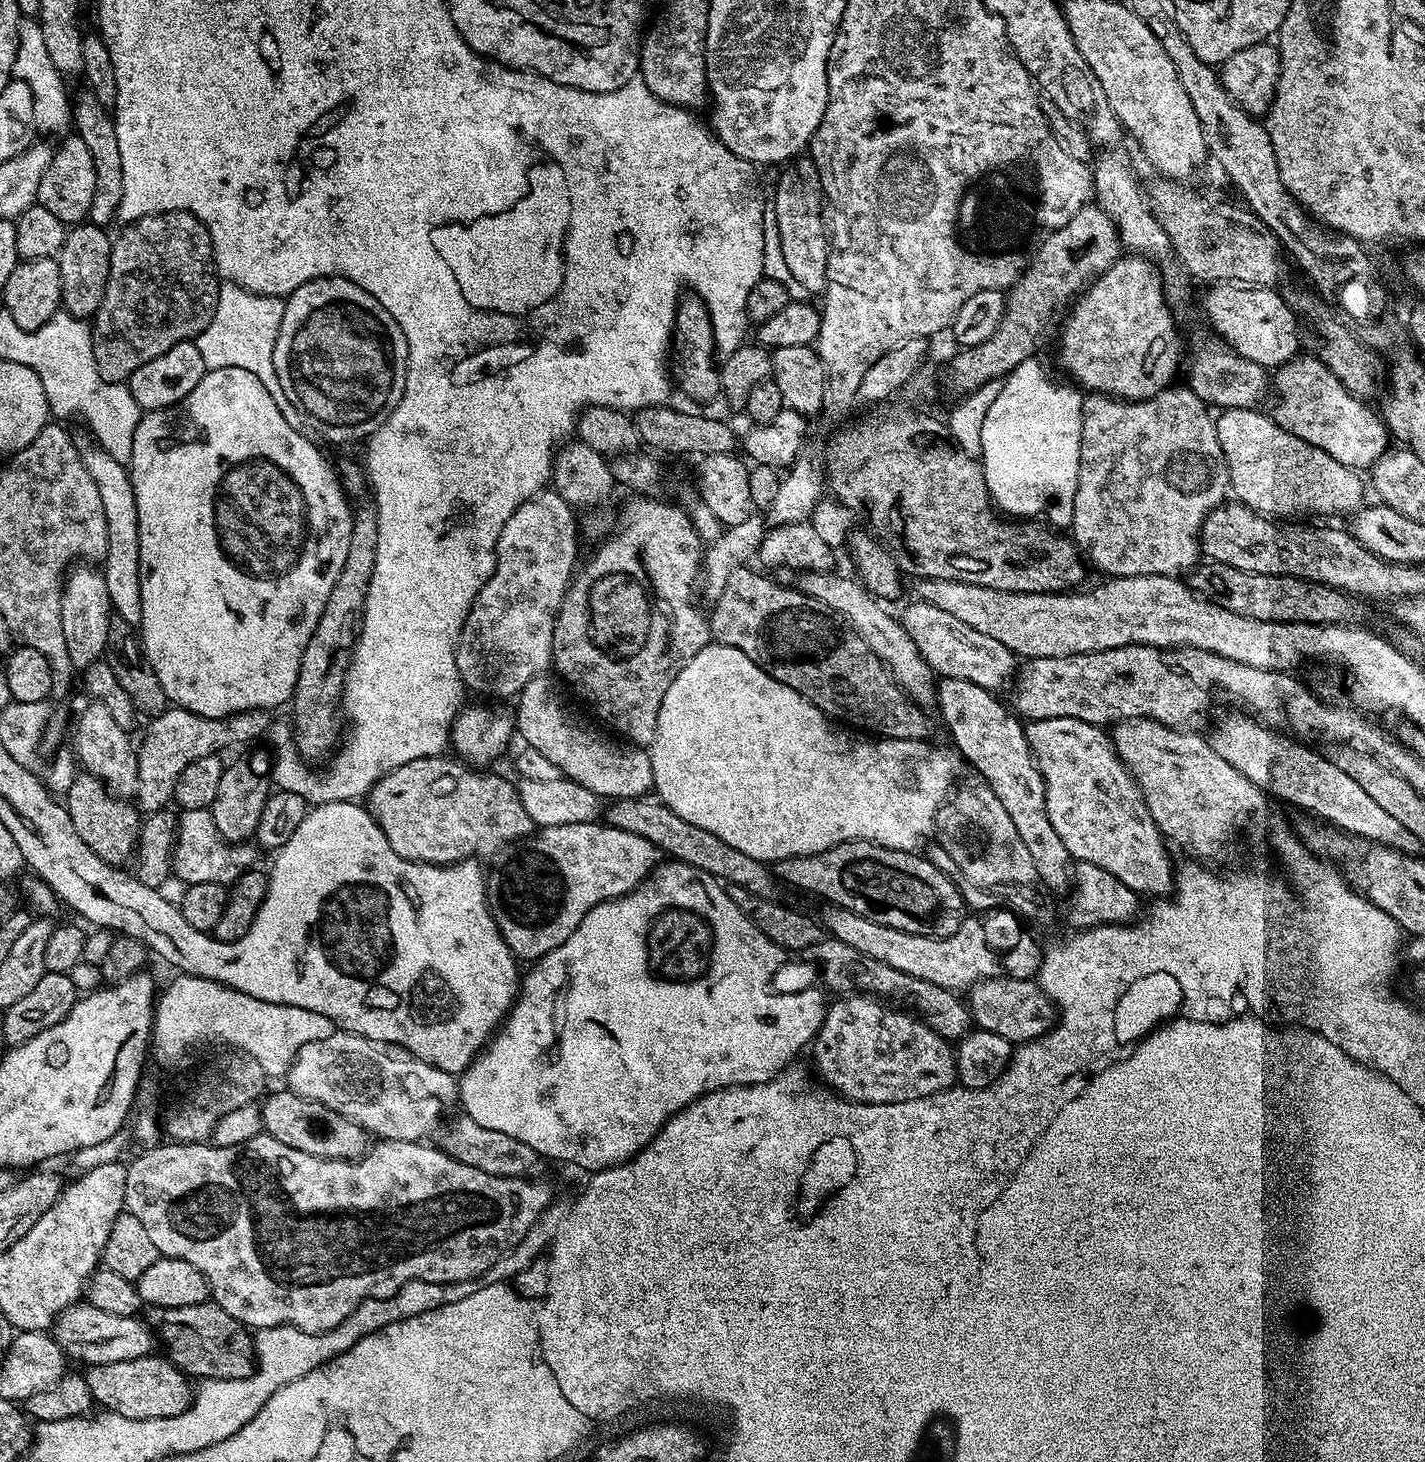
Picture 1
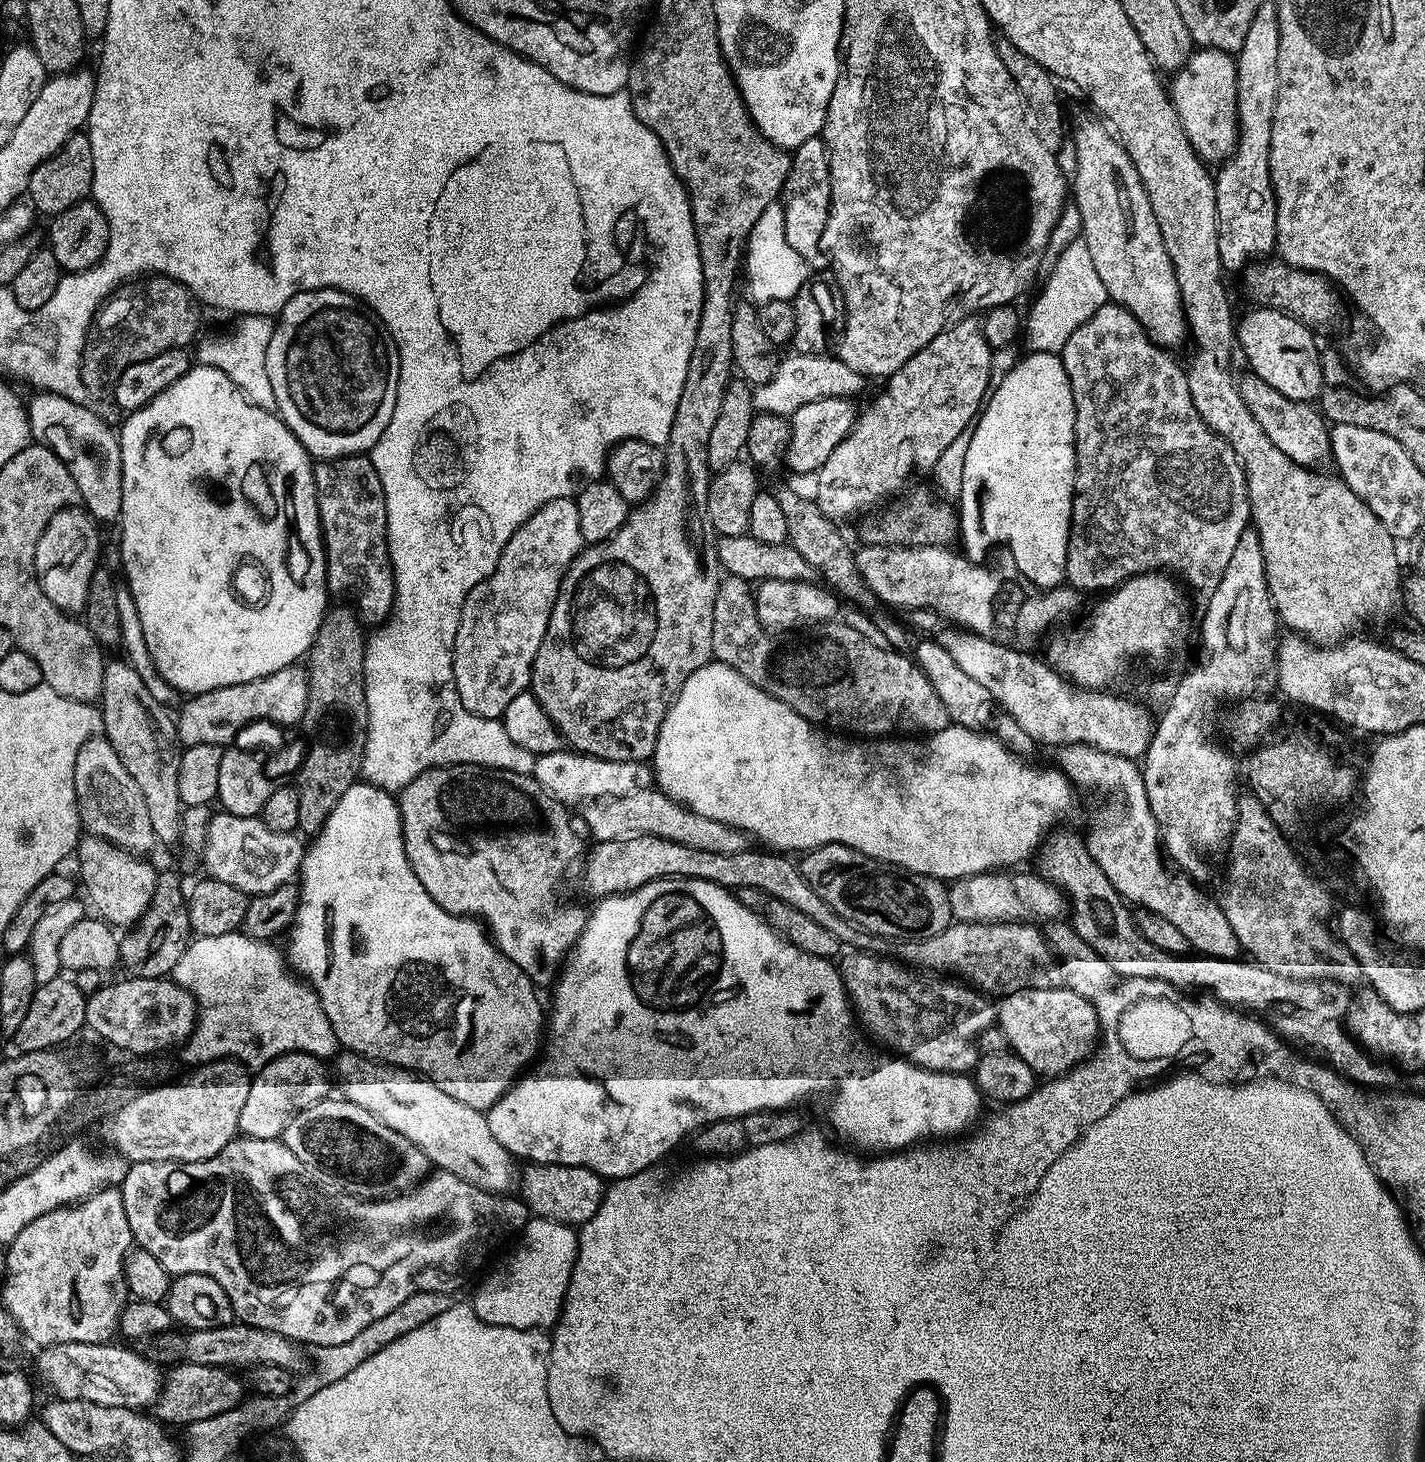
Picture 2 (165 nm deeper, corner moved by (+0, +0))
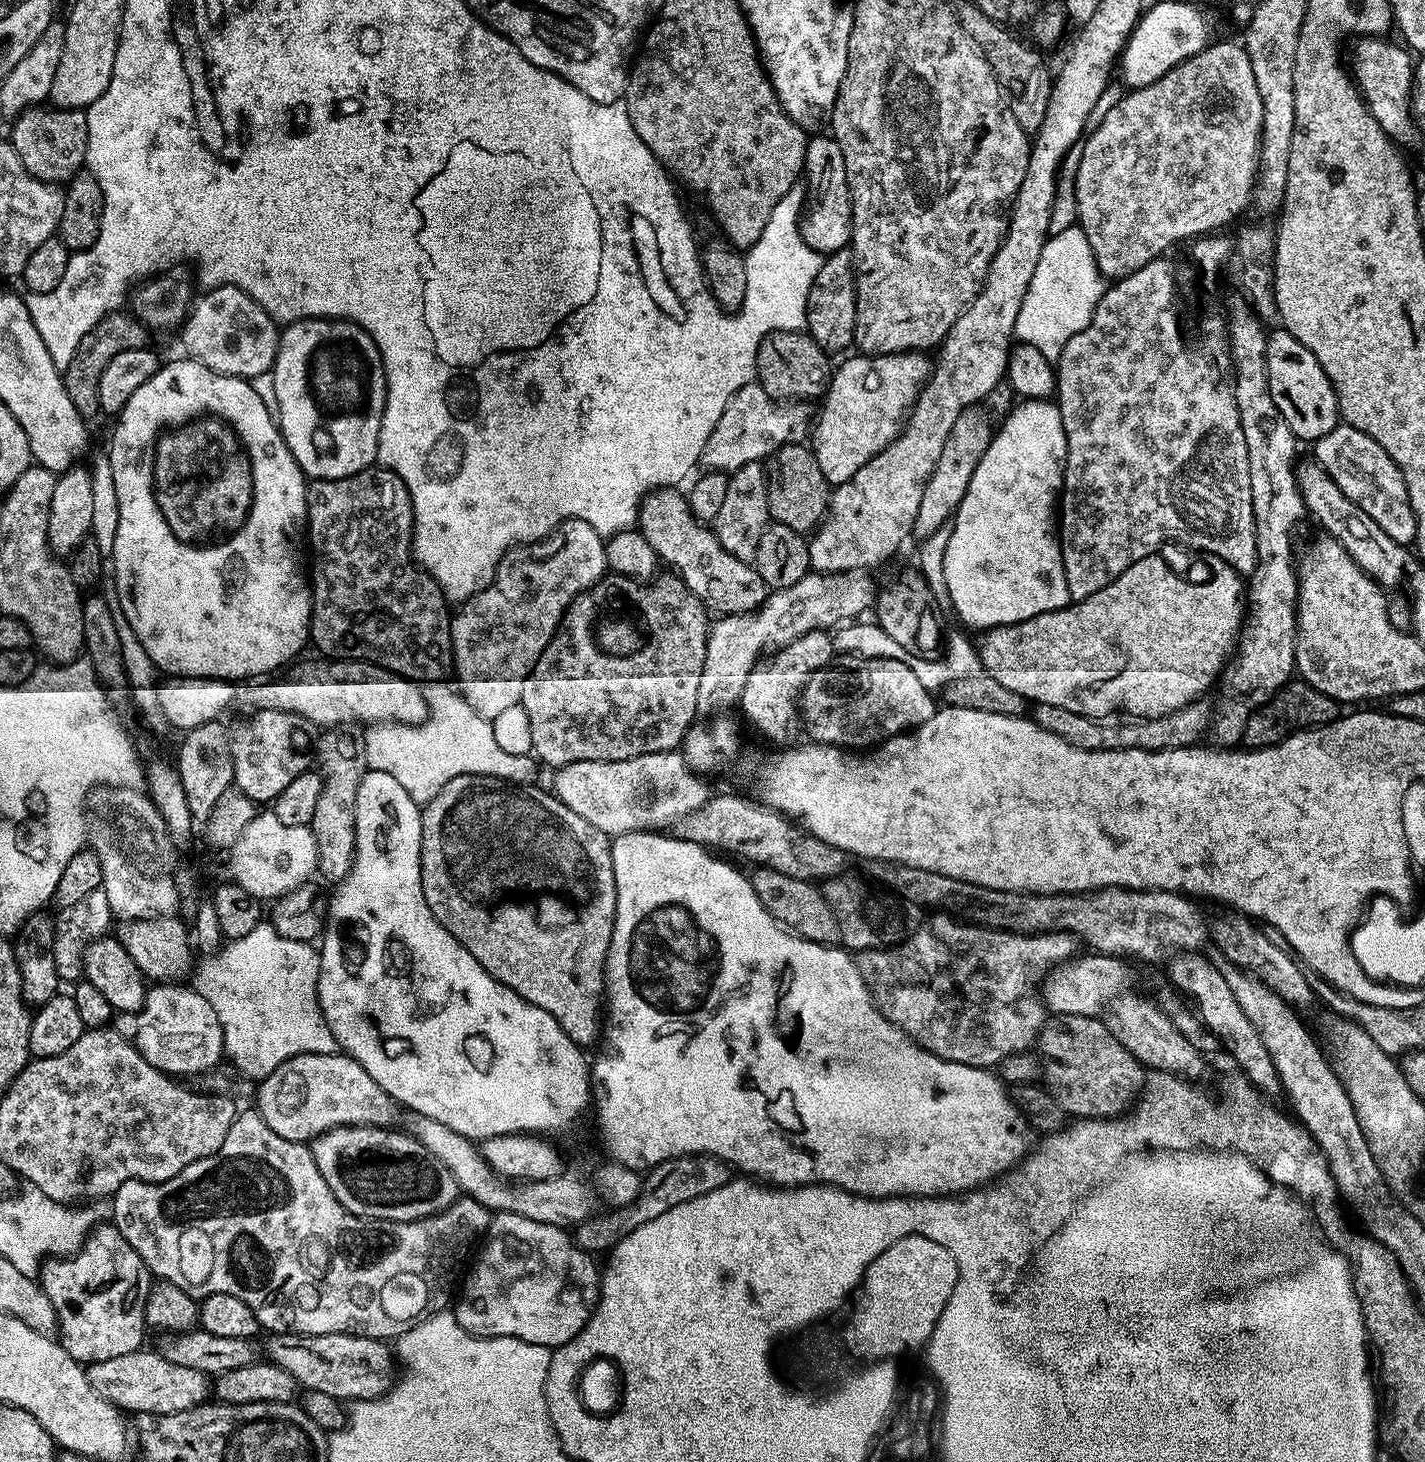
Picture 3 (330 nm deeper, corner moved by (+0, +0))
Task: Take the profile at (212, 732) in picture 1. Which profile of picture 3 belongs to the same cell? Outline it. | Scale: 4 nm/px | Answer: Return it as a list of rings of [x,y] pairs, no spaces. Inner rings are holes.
[[[316,659],[320,660],[302,665],[296,676],[288,676],[285,680],[264,678],[259,682],[245,683],[237,691],[235,703],[245,704],[248,710],[282,710],[301,721],[309,720],[310,723],[317,724],[317,729],[320,730],[353,722],[371,726],[421,724],[428,720],[430,713],[424,688],[417,681],[407,680],[397,672],[365,660]]]

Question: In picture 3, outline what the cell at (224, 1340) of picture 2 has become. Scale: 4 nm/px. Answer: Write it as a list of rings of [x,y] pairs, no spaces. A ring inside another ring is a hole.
[[[289,1332],[272,1334],[268,1339],[267,1359],[294,1374],[304,1390],[322,1390],[345,1402],[377,1400],[391,1390],[398,1379],[398,1361],[385,1341],[354,1334],[295,1336]]]

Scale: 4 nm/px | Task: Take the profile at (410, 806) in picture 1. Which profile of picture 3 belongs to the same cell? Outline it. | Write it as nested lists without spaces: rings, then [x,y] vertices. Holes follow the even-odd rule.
[[[462,774],[458,778],[450,778],[430,802],[423,805],[420,814],[420,877],[422,878],[422,894],[438,922],[478,958],[478,962],[498,982],[510,986],[526,1002],[546,1010],[546,1014],[554,1014],[558,1026],[566,1030],[566,1034],[574,1043],[581,1046],[595,1045],[602,1036],[602,1005],[606,1000],[604,987],[604,971],[608,962],[610,938],[614,934],[614,918],[616,917],[616,883],[614,882],[614,866],[612,865],[612,846],[610,837],[598,826],[590,826],[586,818],[574,814],[570,806],[566,806],[551,791],[543,792],[532,784],[510,784],[497,776],[475,776]]]

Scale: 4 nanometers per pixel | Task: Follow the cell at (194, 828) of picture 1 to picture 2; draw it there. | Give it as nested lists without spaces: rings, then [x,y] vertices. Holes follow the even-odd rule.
[[[220,810],[213,815],[204,835],[202,868],[211,879],[238,886],[238,890],[254,897],[289,883],[299,873],[306,851],[305,841],[299,838],[290,832],[270,830],[255,816],[235,816]]]

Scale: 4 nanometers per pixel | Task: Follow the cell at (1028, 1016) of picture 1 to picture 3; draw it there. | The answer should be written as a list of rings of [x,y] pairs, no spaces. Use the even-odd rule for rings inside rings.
[[[1061,1016],[1044,1027],[1038,1041],[1043,1057],[1043,1083],[1069,1117],[1110,1120],[1119,1118],[1139,1101],[1146,1069],[1114,1038],[1111,1027],[1094,1016]]]

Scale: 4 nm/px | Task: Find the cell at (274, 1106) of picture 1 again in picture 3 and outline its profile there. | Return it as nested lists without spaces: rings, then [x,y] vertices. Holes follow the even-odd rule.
[[[342,1126],[341,1128],[331,1128],[326,1130],[321,1136],[316,1136],[310,1141],[312,1157],[318,1166],[318,1170],[322,1174],[322,1178],[326,1178],[326,1186],[330,1186],[330,1190],[334,1194],[334,1198],[338,1198],[338,1202],[342,1202],[342,1206],[351,1212],[353,1216],[362,1216],[365,1220],[393,1220],[394,1222],[410,1222],[411,1220],[421,1220],[427,1216],[432,1216],[436,1212],[446,1210],[446,1206],[450,1206],[461,1195],[460,1184],[454,1178],[454,1174],[450,1174],[450,1170],[446,1170],[446,1166],[437,1156],[430,1154],[430,1150],[426,1150],[426,1146],[422,1146],[422,1142],[418,1142],[415,1136],[407,1131],[396,1132],[392,1128],[371,1128],[370,1126]]]

